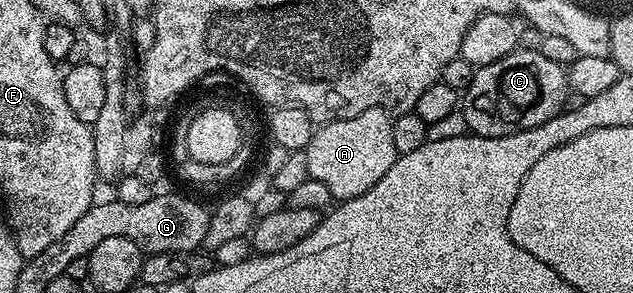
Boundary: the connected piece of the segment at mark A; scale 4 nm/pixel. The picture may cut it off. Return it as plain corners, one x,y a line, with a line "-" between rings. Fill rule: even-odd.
381,108
364,110
356,118
334,120
321,125
305,150
310,179
324,182
332,190
334,200
351,200
376,186
398,161
396,146
392,143
392,119

